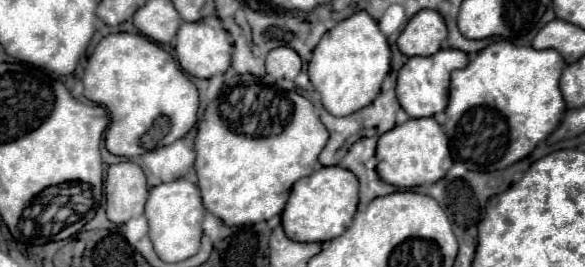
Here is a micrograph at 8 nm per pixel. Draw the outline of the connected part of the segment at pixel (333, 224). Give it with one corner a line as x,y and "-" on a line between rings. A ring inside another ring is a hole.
322,167
320,171
294,183
282,213
282,227
294,241
330,241
350,227
358,207
358,179
342,167

